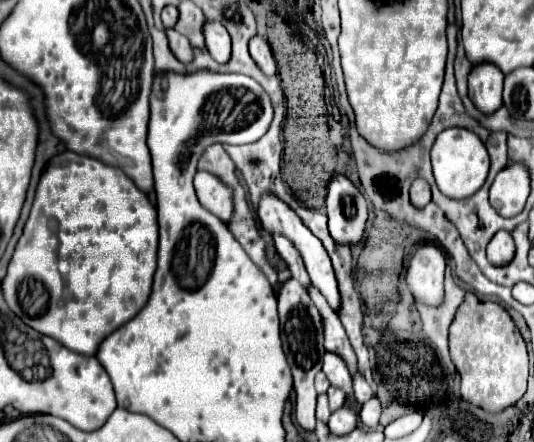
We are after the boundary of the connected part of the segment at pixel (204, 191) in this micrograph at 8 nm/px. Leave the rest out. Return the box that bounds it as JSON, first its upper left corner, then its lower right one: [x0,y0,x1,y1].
[194,172,234,224]

